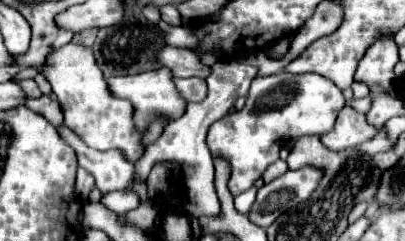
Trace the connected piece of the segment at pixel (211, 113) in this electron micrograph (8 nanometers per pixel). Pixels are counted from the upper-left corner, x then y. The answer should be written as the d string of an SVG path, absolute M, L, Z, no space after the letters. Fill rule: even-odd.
M217 60L211 66L211 74L207 76L207 98L201 102L189 102L183 116L177 120L169 122L161 136L147 146L143 158L135 164L135 176L137 180L145 180L149 176L149 170L157 160L177 160L185 166L185 180L183 180L183 204L193 216L217 216L219 214L219 200L215 194L213 186L213 162L211 162L211 152L207 146L207 130L209 126L223 118L227 110L235 104L237 98L247 96L249 84L255 78L257 68L243 64L239 60Z

